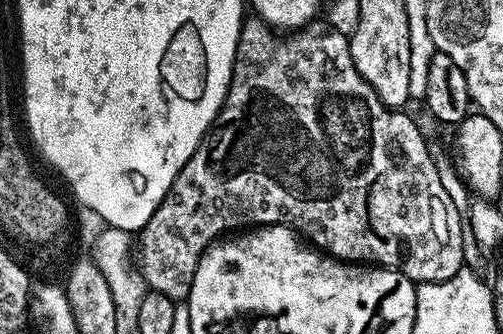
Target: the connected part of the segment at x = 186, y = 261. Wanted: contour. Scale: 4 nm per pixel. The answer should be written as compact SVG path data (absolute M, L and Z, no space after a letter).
M247 17L242 23L242 31L238 37L234 71L226 93L226 105L216 116L210 131L202 137L202 143L196 148L196 152L192 152L188 164L180 168L172 188L164 196L156 212L152 212L148 224L137 235L136 265L138 271L144 276L147 287L175 300L189 299L194 273L206 247L219 236L225 235L222 234L225 230L237 231L239 228L257 226L289 226L309 245L325 252L329 257L345 260L348 263L377 264L379 267L397 268L403 276L410 278L410 281L415 284L443 282L456 276L456 272L464 268L464 262L462 262L464 226L463 223L462 226L458 223L459 215L451 207L448 192L444 192L444 184L440 184L434 154L426 147L427 135L419 128L413 117L410 119L408 115L402 113L406 112L388 107L378 99L368 80L364 80L364 76L360 76L360 72L356 70L350 51L349 37L338 32L328 21L315 20L289 36L279 36L261 18Z

